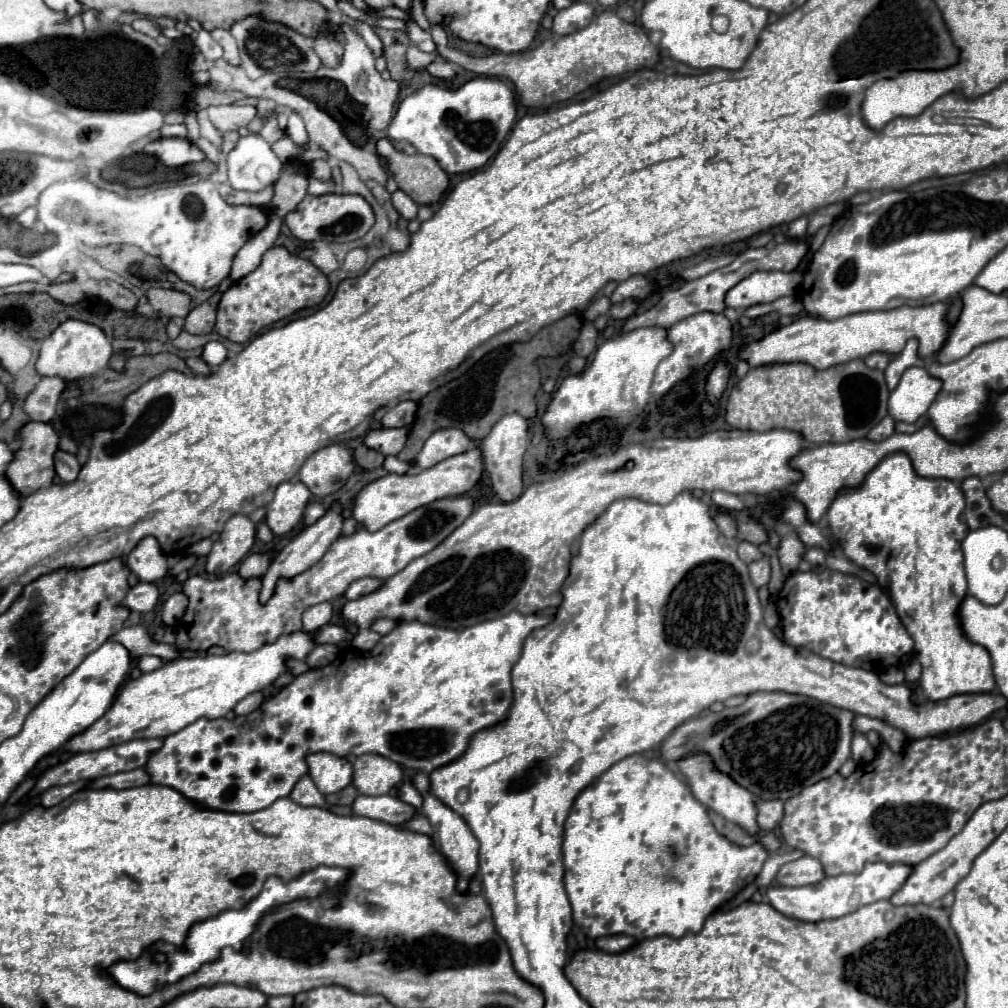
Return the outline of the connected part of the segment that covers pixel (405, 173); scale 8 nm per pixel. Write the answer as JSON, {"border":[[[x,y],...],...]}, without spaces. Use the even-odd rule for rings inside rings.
{"border":[[[390,140],[378,142],[378,154],[388,158],[398,188],[404,190],[420,206],[436,204],[442,198],[444,190],[450,186],[448,174],[444,174],[432,156],[406,156],[394,148]]]}

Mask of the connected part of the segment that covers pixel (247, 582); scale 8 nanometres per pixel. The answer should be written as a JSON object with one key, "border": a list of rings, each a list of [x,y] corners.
{"border":[[[442,498],[436,500],[428,506],[416,508],[410,514],[386,524],[384,528],[376,530],[376,532],[368,532],[366,528],[356,530],[350,536],[340,536],[332,542],[332,546],[328,548],[328,552],[322,556],[320,562],[316,562],[312,568],[304,570],[302,574],[294,576],[294,578],[278,578],[274,594],[270,596],[270,600],[266,604],[260,604],[260,590],[262,590],[262,580],[260,578],[242,578],[238,572],[230,572],[222,578],[202,578],[202,576],[190,576],[184,582],[184,590],[192,590],[188,592],[188,608],[186,608],[186,616],[194,616],[192,622],[180,622],[180,626],[176,628],[176,646],[182,650],[190,650],[190,652],[202,652],[208,650],[212,646],[220,646],[232,652],[254,652],[258,648],[262,648],[264,644],[274,644],[280,636],[284,634],[292,634],[302,630],[300,624],[300,616],[304,614],[306,608],[320,604],[320,602],[332,602],[344,596],[344,592],[348,590],[348,586],[360,578],[380,578],[380,580],[388,580],[390,576],[394,576],[396,572],[404,570],[414,558],[424,556],[426,552],[430,552],[432,548],[436,548],[436,544],[440,544],[450,532],[454,532],[472,512],[474,500],[472,498]]]}

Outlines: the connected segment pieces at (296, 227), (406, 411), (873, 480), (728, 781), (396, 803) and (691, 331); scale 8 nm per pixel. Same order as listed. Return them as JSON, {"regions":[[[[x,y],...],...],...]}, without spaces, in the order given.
{"regions":[[[[308,194],[296,208],[286,216],[286,224],[290,232],[304,242],[326,240],[326,242],[350,242],[360,240],[376,222],[372,206],[360,194]]],[[[404,400],[400,404],[396,404],[394,408],[390,408],[384,418],[382,418],[382,426],[386,428],[396,428],[396,426],[408,426],[414,422],[418,404],[414,400]]],[[[898,452],[886,456],[864,480],[862,486],[842,490],[828,508],[828,524],[832,536],[838,540],[844,556],[854,564],[872,572],[880,588],[888,590],[888,596],[914,638],[916,658],[922,664],[922,694],[928,700],[942,700],[954,694],[992,692],[992,660],[988,650],[980,644],[972,644],[960,624],[960,604],[968,594],[964,574],[962,540],[968,534],[968,524],[962,520],[964,494],[958,484],[944,478],[920,478],[906,454]]],[[[698,752],[698,754],[692,754],[692,756],[680,758],[676,762],[676,766],[678,766],[678,772],[682,774],[682,778],[688,782],[696,800],[700,800],[704,806],[712,808],[716,814],[724,816],[726,820],[742,826],[748,834],[758,834],[758,836],[764,834],[762,828],[756,824],[756,804],[754,804],[752,792],[748,792],[746,788],[736,784],[728,774],[720,772],[708,752]]],[[[384,794],[384,796],[358,796],[354,802],[354,814],[402,826],[408,820],[412,820],[418,814],[418,810],[396,796]]],[[[698,312],[698,314],[688,316],[688,318],[680,320],[678,324],[674,324],[668,330],[668,340],[672,342],[674,352],[656,366],[654,378],[652,378],[652,384],[650,384],[650,400],[648,400],[648,404],[653,399],[660,400],[662,394],[666,394],[672,386],[686,380],[692,370],[712,362],[718,352],[726,350],[730,346],[730,342],[732,342],[732,324],[724,314]]]]}

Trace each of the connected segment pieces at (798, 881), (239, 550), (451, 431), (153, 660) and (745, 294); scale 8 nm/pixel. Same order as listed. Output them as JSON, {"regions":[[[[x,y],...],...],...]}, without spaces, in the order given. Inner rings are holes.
{"regions":[[[[802,856],[802,858],[794,860],[794,862],[788,862],[776,874],[776,880],[778,880],[780,886],[816,884],[822,878],[824,878],[822,864],[812,856]]],[[[232,516],[206,558],[206,572],[210,576],[222,576],[230,572],[230,568],[234,568],[250,552],[254,536],[256,528],[248,516]]],[[[446,428],[446,430],[436,430],[424,444],[424,448],[418,454],[418,464],[420,468],[432,468],[434,464],[466,452],[470,448],[468,436],[460,432],[458,428]]],[[[143,656],[138,660],[137,666],[142,672],[154,671],[162,666],[163,661],[156,656]]],[[[754,272],[740,280],[728,294],[726,306],[750,308],[762,302],[774,302],[782,296],[792,296],[800,284],[800,272]]]]}

